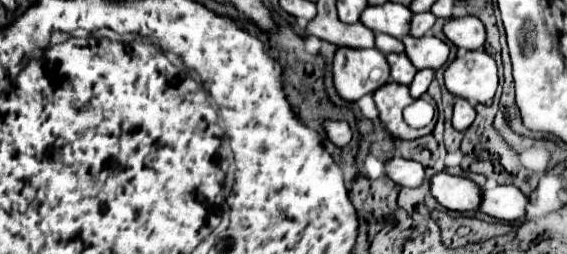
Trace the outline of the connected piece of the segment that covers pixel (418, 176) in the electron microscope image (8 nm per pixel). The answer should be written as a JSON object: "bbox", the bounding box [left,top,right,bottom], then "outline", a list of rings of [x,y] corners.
{"bbox":[384,158,424,188],"outline":[[[390,158],[384,164],[384,174],[398,186],[418,188],[424,180],[424,166],[406,158]]]}

